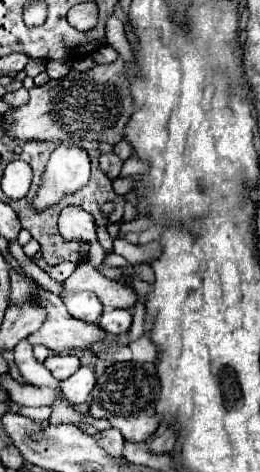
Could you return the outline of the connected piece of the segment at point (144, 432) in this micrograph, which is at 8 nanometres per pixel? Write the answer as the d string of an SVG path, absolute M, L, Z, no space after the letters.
M116 362L108 366L96 380L96 386L92 390L90 416L106 418L110 422L110 428L122 432L124 440L140 444L146 442L146 438L152 436L158 428L158 418L154 410L158 394L160 384L152 362Z

